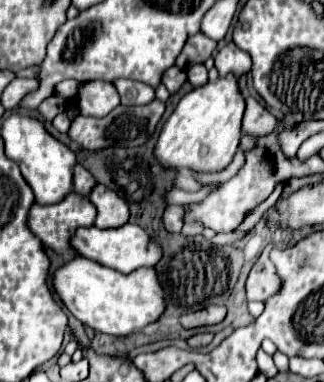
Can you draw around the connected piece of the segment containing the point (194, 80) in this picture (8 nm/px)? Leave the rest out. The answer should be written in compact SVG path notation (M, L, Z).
M197 63L197 65L191 65L187 67L187 79L193 87L201 87L205 81L207 81L207 69L203 63Z

